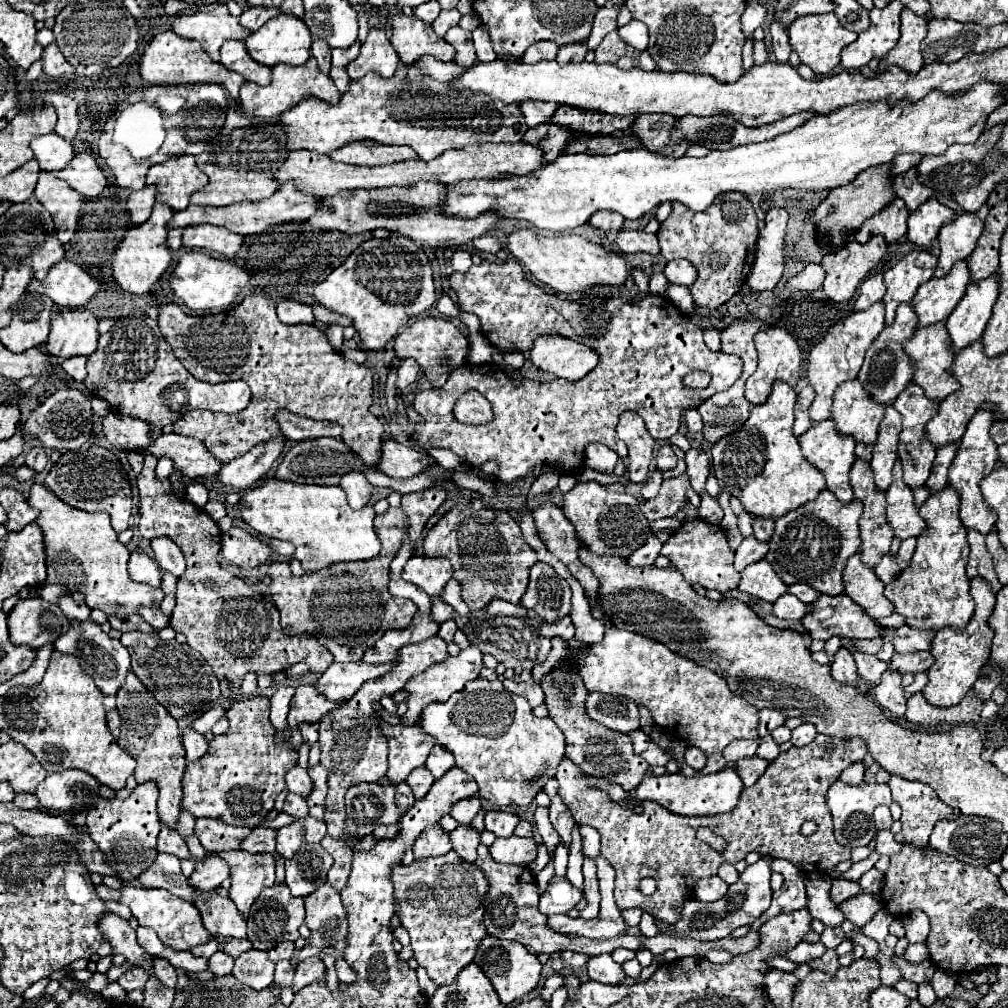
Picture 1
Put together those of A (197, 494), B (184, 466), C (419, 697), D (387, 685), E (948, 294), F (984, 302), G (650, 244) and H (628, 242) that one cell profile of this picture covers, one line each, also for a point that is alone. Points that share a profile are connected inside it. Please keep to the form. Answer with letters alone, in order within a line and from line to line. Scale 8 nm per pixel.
A
B
C
D
E
F
G H

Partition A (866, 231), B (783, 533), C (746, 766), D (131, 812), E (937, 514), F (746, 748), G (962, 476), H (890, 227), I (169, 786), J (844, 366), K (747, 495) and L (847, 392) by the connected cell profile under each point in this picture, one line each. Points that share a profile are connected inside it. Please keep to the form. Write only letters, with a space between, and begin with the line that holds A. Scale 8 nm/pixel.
A H
B
C
D
E
F
G
I
J
K
L

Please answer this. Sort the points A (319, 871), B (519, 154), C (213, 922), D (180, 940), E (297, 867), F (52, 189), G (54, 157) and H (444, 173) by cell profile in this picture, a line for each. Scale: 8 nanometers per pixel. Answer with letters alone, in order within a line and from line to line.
A E
B H
C
D
F
G

